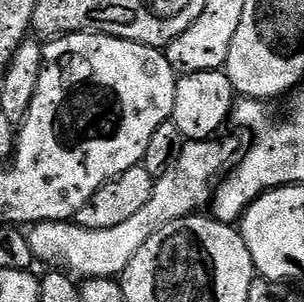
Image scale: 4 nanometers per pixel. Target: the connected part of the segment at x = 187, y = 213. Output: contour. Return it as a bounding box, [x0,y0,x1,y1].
[27,140,238,279]

